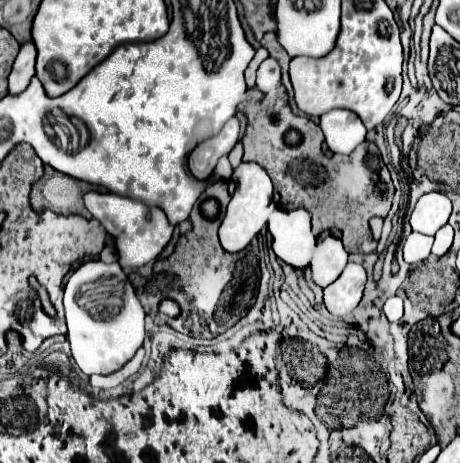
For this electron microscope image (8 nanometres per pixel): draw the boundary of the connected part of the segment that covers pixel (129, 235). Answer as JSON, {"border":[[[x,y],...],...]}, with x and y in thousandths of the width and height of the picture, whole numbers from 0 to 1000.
{"border":[[[189,415],[185,445],[202,462],[202,471],[211,471],[224,484],[224,492],[250,514],[259,570],[267,579],[302,579],[337,562],[376,510],[376,488],[363,479],[359,462],[346,449],[324,454],[302,432],[241,419],[241,415]]]}

